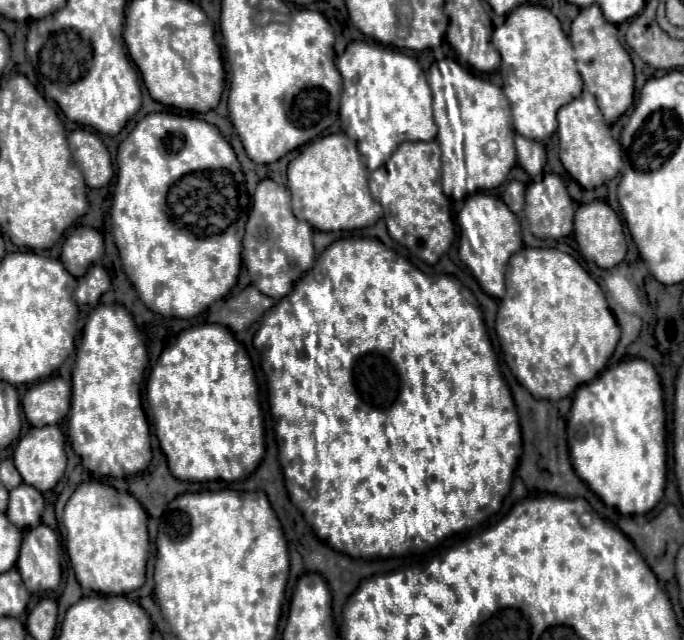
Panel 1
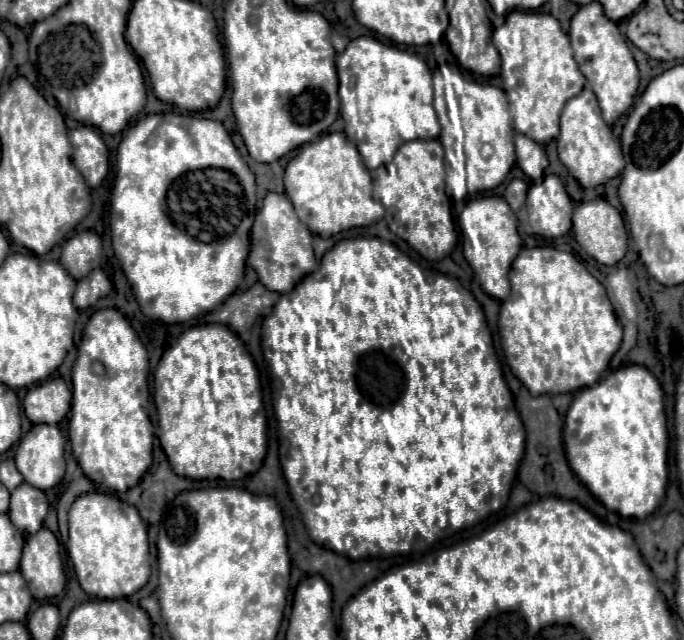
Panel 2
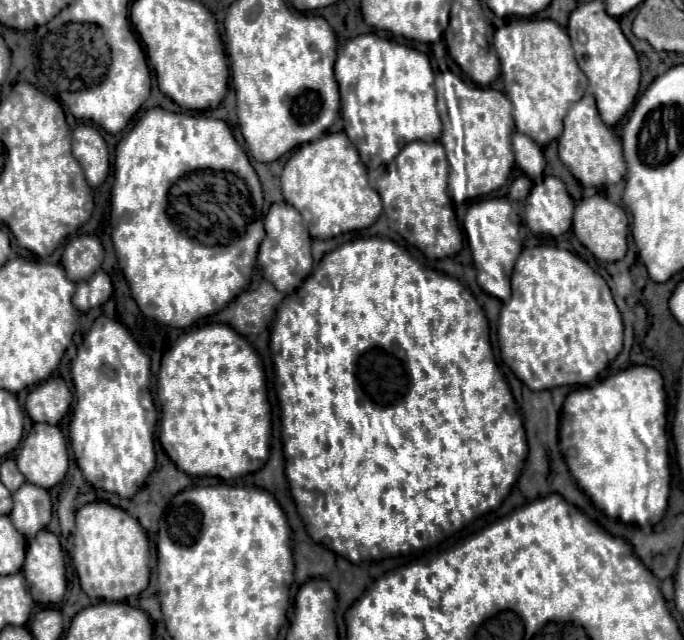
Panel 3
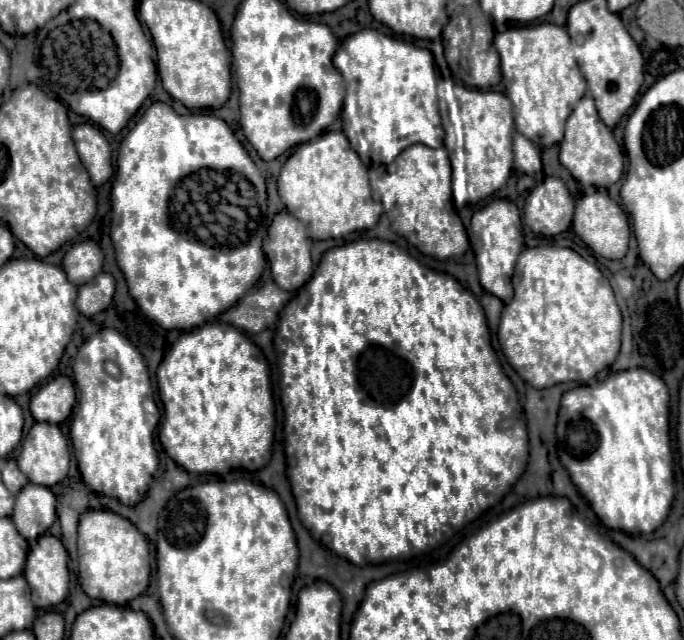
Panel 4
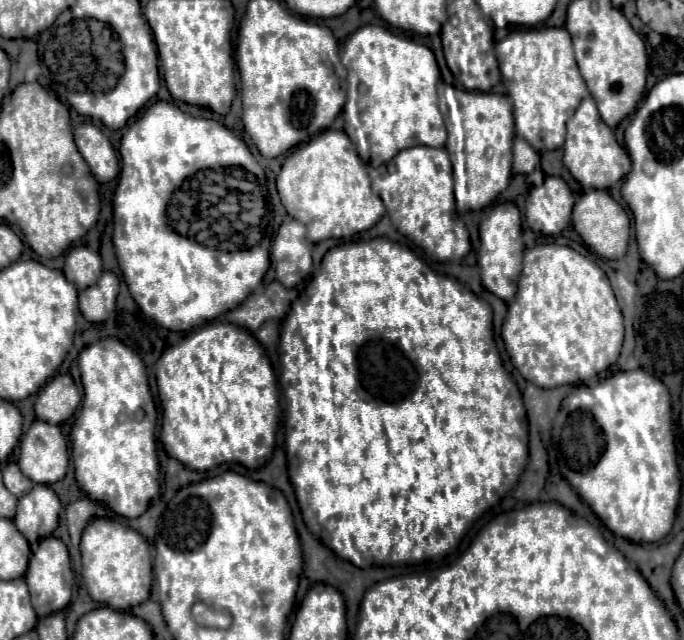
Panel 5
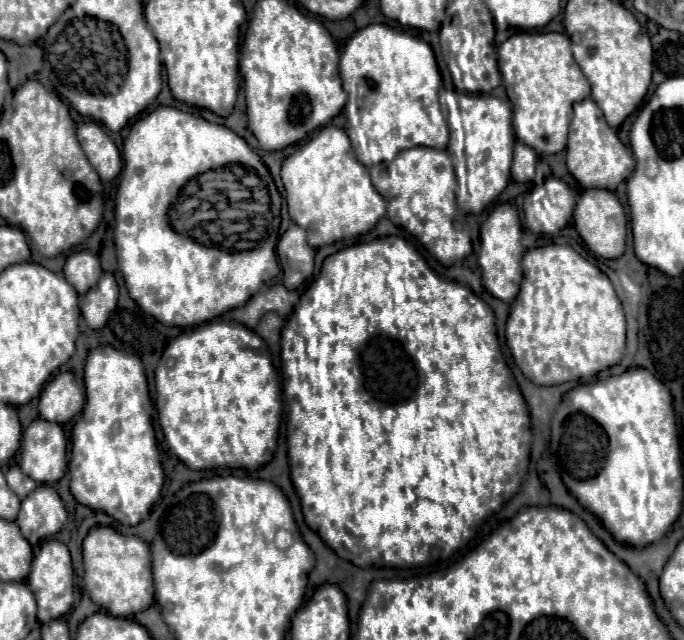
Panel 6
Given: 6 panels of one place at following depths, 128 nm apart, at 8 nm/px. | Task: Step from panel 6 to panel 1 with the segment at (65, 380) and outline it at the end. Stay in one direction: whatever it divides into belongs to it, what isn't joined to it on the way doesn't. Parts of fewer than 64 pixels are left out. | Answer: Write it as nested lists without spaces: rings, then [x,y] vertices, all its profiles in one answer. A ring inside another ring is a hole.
[[[58,376],[34,384],[22,398],[24,416],[32,426],[58,424],[70,408],[71,388]]]

